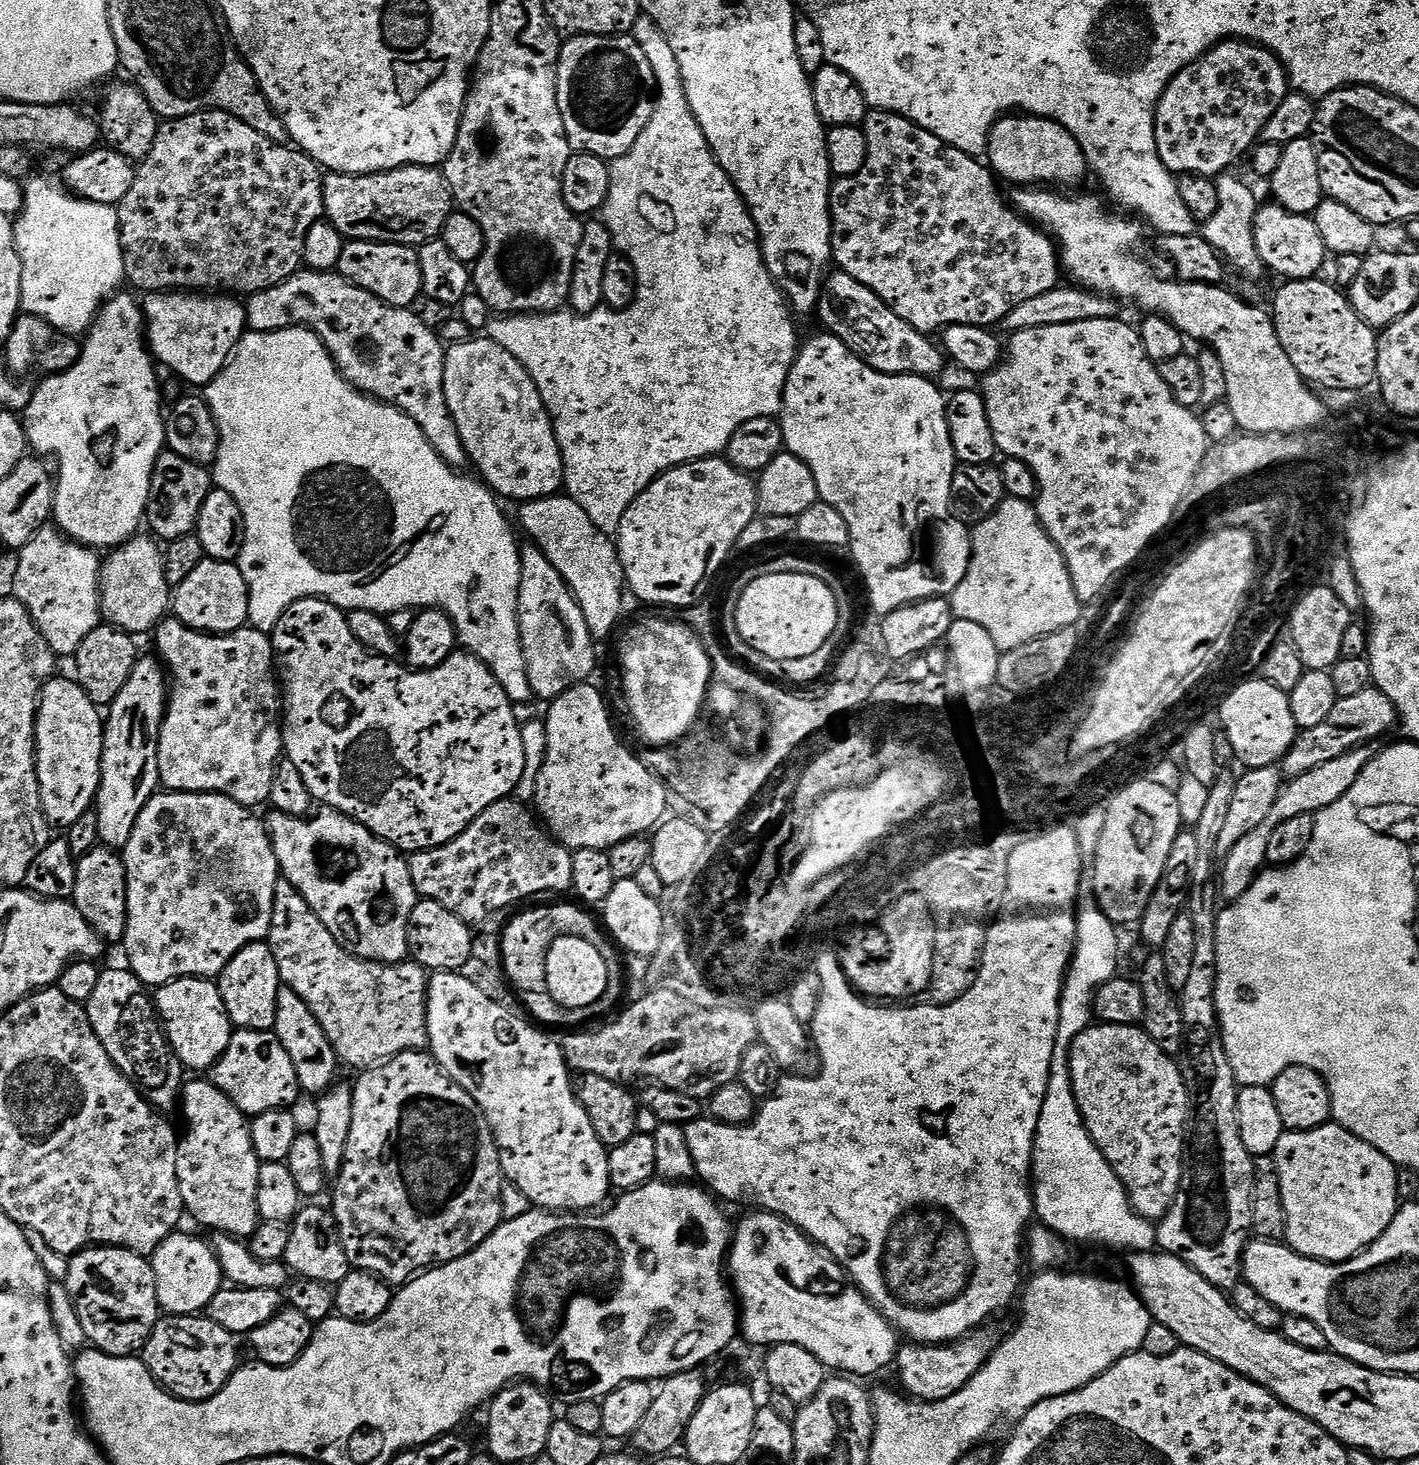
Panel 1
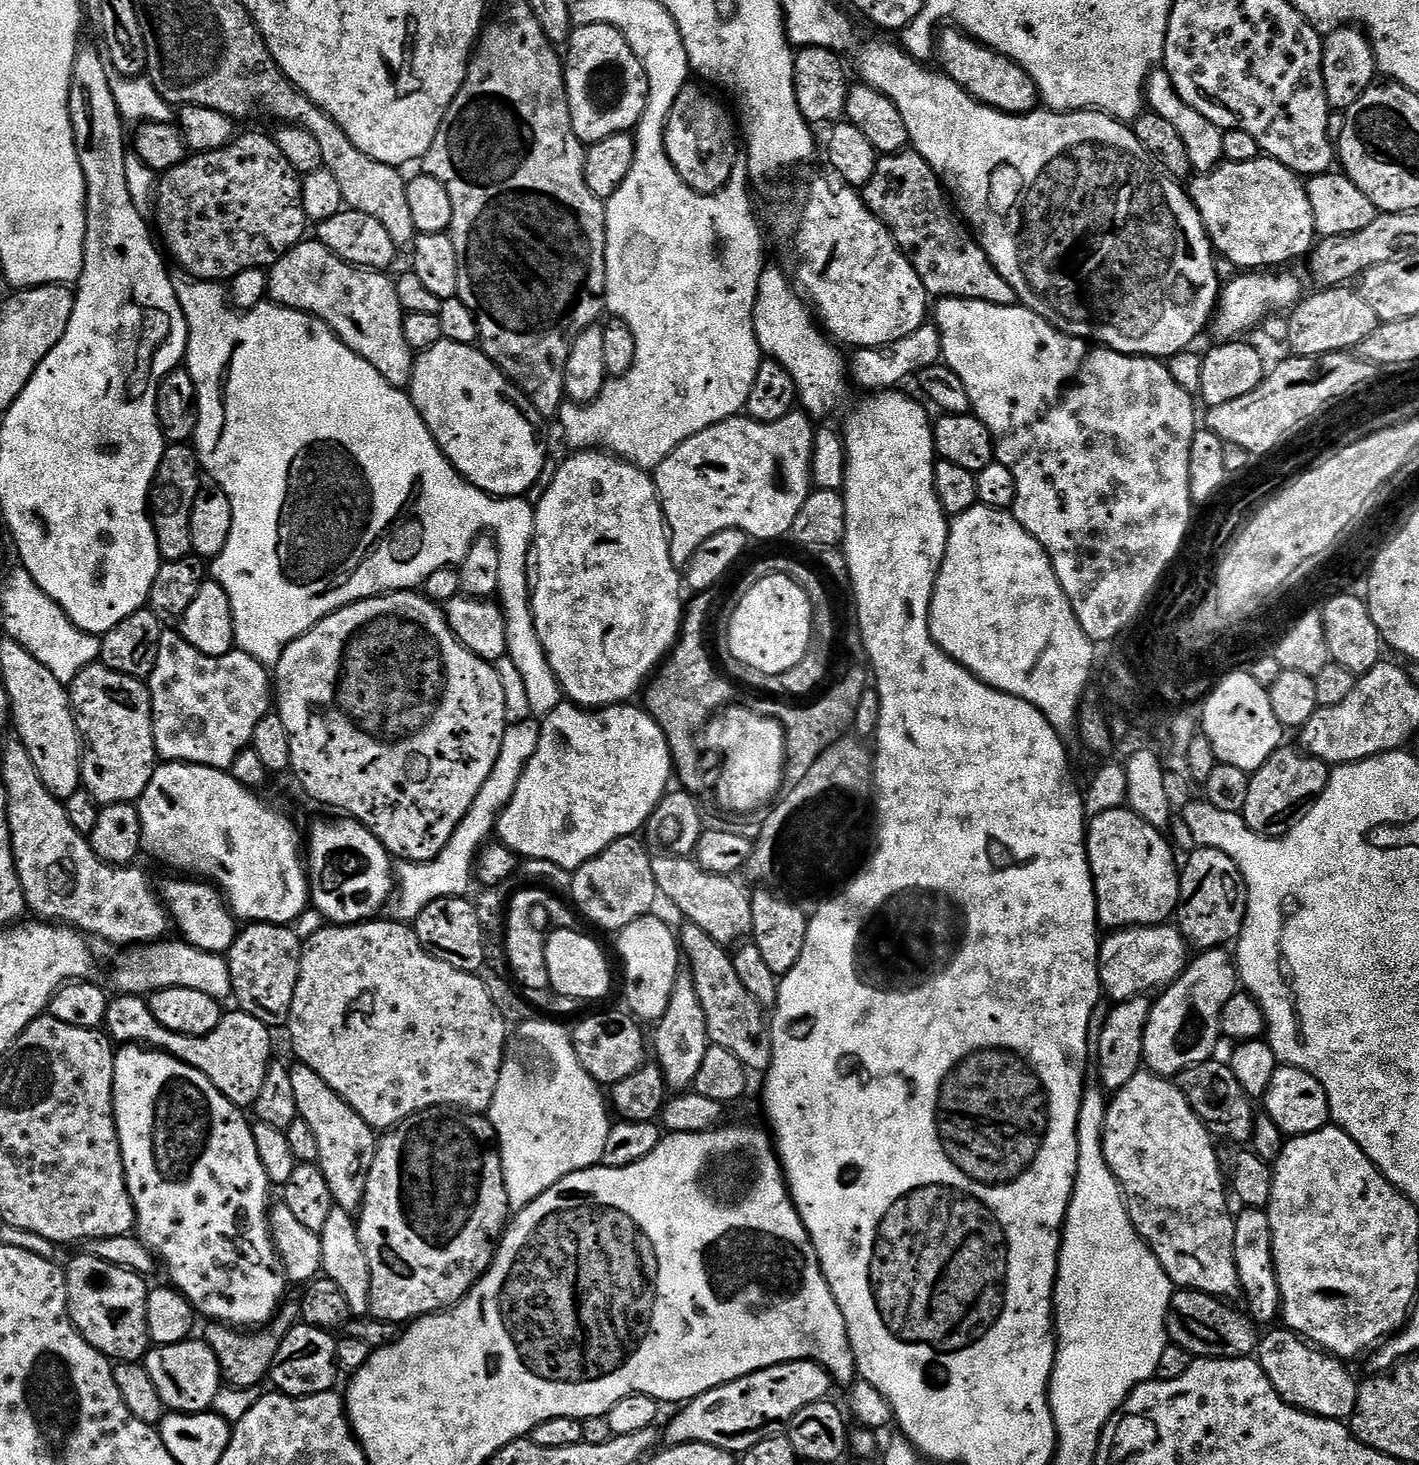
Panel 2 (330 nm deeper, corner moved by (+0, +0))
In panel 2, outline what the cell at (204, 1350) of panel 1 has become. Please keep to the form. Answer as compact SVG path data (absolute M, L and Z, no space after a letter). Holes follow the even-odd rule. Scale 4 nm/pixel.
M189 1338L177 1344L149 1347L142 1365L148 1372L165 1409L172 1412L191 1414L209 1411L215 1395L222 1387L218 1358L214 1358L214 1350L210 1350L210 1346L200 1338Z

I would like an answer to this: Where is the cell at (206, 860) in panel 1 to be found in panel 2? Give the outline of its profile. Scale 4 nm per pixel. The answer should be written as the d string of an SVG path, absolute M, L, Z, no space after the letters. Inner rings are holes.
M176 878L168 880L162 888L164 907L168 909L171 923L181 932L183 943L194 946L198 950L227 954L238 935L238 921L228 909L219 888L199 878Z

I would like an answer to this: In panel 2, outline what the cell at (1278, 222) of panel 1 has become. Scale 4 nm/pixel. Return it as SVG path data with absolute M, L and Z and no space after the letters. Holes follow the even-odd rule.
M1276 160L1224 162L1212 172L1197 175L1191 184L1192 205L1202 218L1213 249L1221 257L1224 255L1236 270L1288 266L1299 256L1307 257L1317 243L1318 233L1305 181Z

